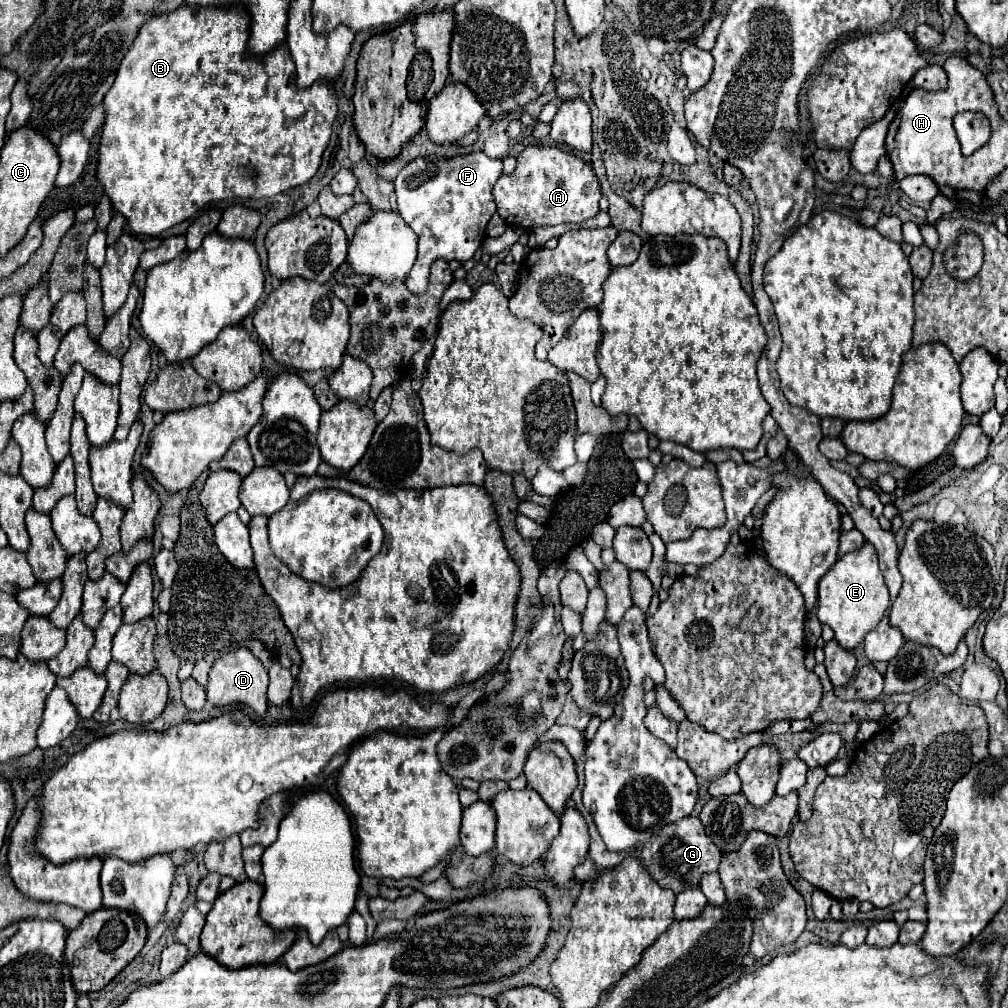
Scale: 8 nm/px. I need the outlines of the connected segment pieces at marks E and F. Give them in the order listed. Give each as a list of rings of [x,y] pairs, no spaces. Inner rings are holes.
[[[864,543],[864,547],[858,551],[840,555],[840,559],[828,569],[828,573],[818,583],[816,615],[822,625],[828,625],[834,631],[834,639],[848,651],[852,651],[864,639],[864,635],[872,627],[876,627],[888,607],[888,589],[878,567],[876,549],[870,543]]]
[[[472,151],[468,155],[456,155],[450,159],[416,157],[414,161],[410,161],[400,169],[394,181],[398,211],[404,217],[404,221],[414,229],[420,243],[418,259],[412,265],[408,281],[404,281],[412,293],[422,293],[426,289],[428,271],[436,259],[448,259],[448,261],[456,259],[460,263],[466,263],[468,259],[474,257],[476,249],[486,239],[488,217],[496,213],[492,185],[498,181],[498,175],[502,175],[502,159],[490,159],[484,151]],[[416,193],[428,193],[428,197],[420,199],[420,203],[408,201],[408,197],[416,197]]]

